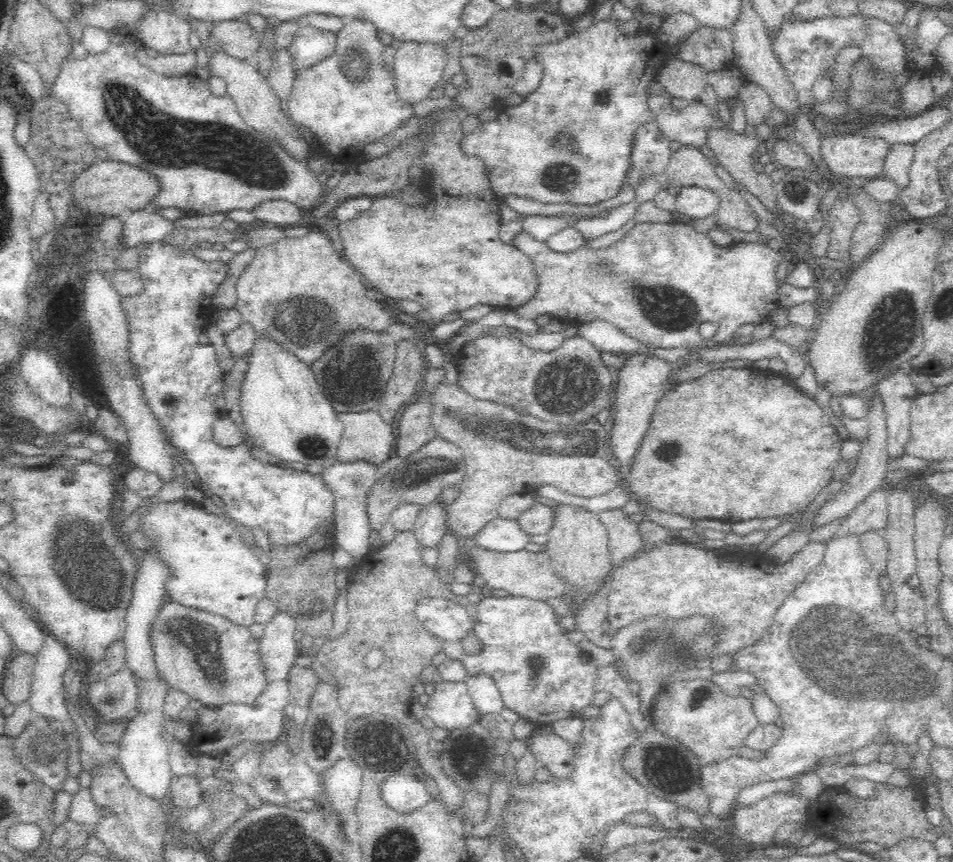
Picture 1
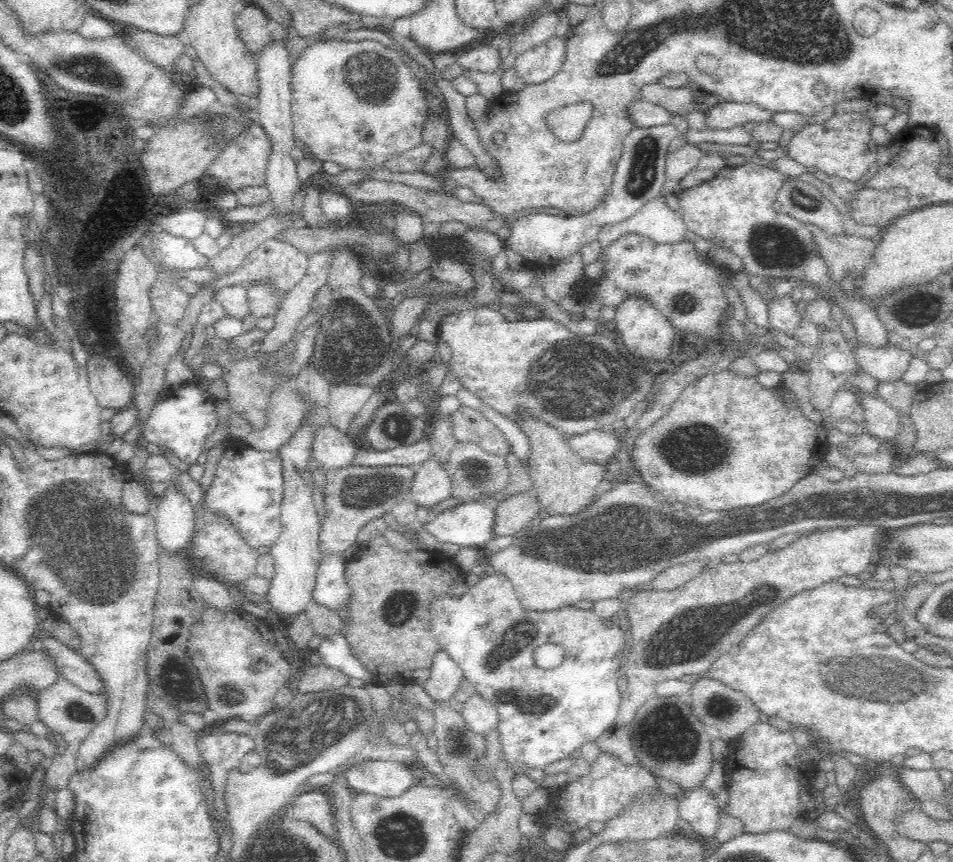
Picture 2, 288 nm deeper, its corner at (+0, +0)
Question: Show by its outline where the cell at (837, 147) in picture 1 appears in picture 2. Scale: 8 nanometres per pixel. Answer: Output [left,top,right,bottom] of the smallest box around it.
[786,114,878,182]

